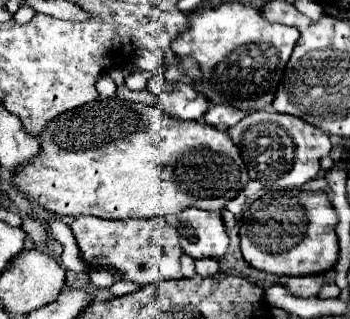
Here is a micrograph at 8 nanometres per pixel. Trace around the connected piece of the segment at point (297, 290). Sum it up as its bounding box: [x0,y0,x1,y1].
[280,274,322,298]

